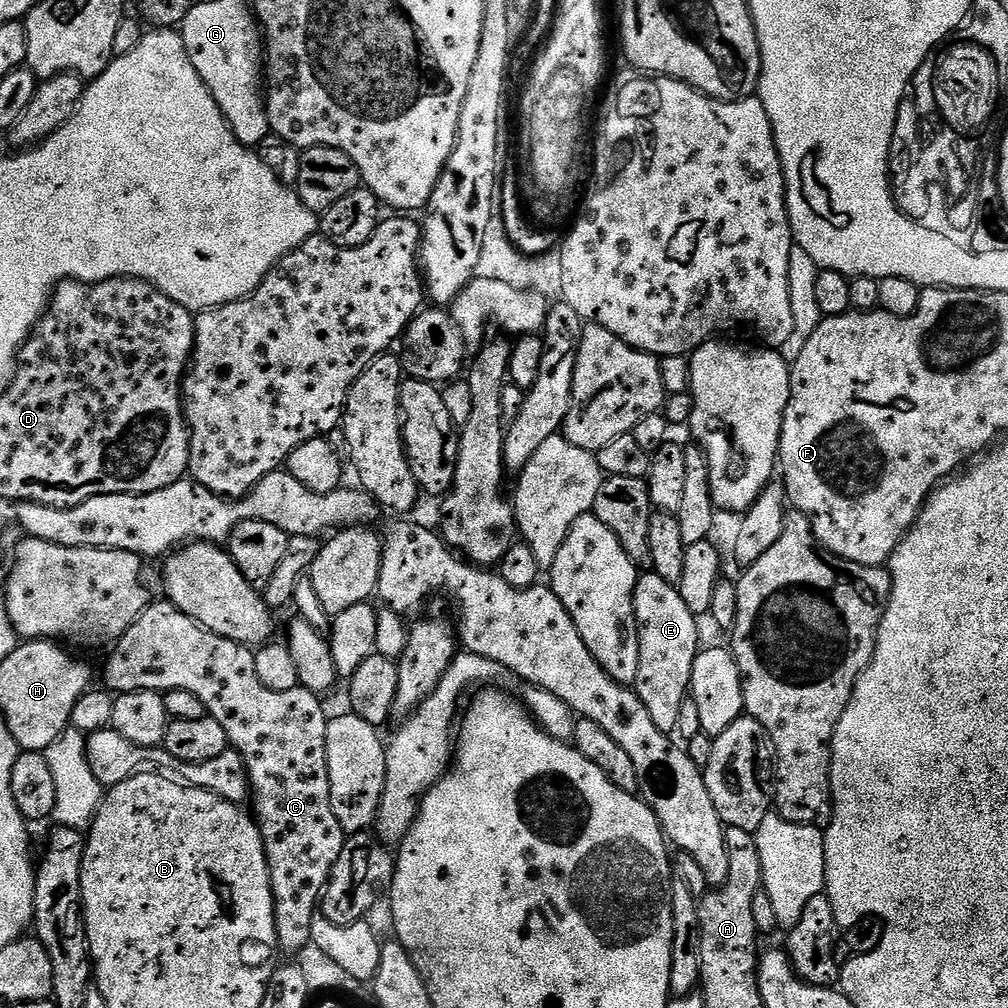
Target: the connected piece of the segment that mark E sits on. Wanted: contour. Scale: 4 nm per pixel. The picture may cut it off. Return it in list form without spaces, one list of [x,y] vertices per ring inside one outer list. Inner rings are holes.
[[[654,571],[645,572],[637,579],[634,590],[636,627],[640,629],[640,669],[634,690],[642,698],[642,706],[646,706],[654,726],[672,734],[678,726],[678,714],[682,714],[682,702],[690,696],[699,626],[690,606],[682,602],[679,587],[666,582],[666,578],[658,578]]]

